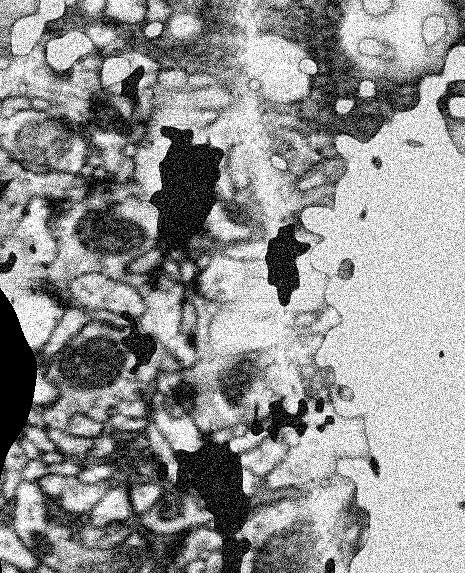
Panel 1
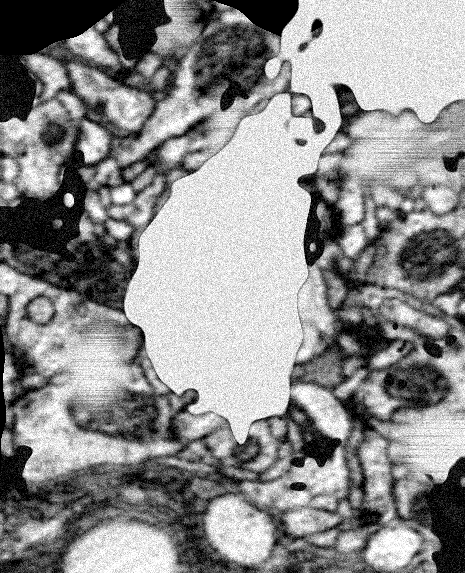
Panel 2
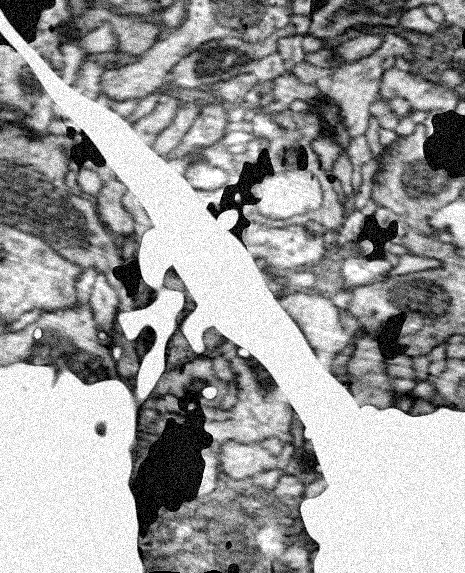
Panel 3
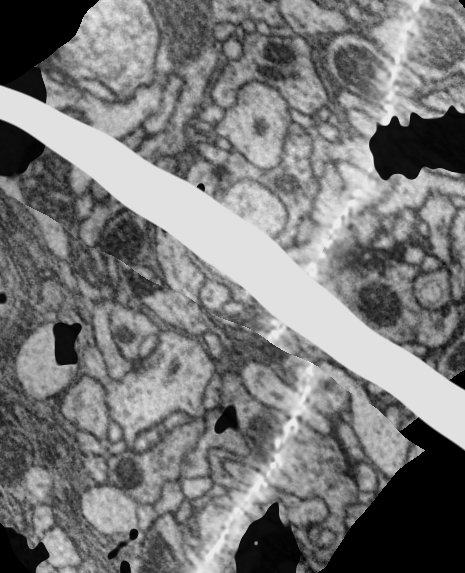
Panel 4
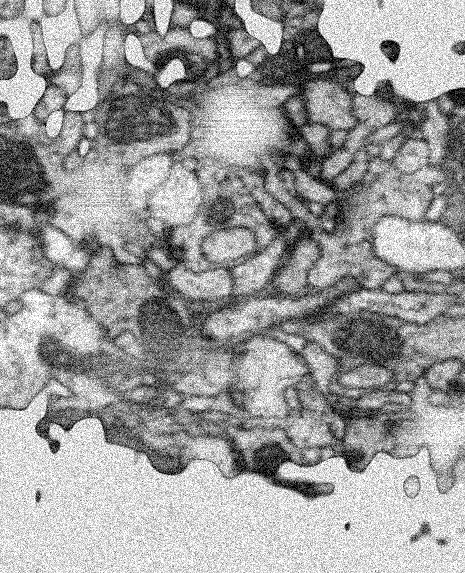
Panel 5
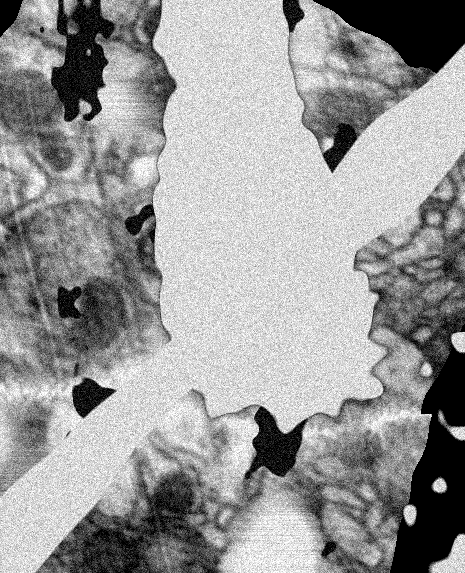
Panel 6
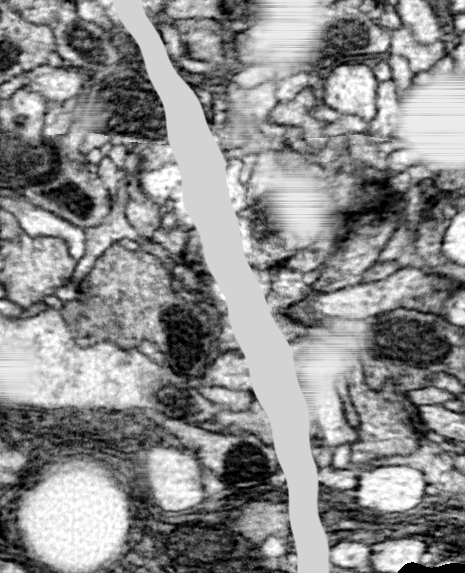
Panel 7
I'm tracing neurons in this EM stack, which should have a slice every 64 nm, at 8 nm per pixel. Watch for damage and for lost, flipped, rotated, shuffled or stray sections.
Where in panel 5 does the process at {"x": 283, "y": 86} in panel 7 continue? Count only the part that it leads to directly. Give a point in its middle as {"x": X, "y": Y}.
{"x": 271, "y": 97}

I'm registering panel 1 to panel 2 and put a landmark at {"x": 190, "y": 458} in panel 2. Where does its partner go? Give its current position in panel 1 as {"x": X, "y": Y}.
{"x": 328, "y": 139}

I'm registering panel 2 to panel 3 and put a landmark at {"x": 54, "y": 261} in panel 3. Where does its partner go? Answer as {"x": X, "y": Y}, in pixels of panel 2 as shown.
{"x": 95, "y": 311}

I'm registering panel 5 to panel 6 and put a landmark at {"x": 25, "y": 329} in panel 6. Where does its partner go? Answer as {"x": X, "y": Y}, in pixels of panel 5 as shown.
{"x": 101, "y": 378}

